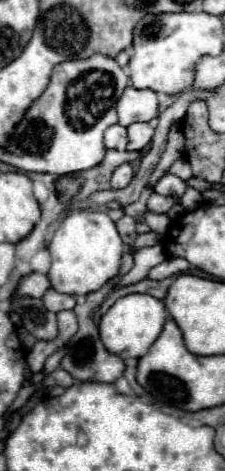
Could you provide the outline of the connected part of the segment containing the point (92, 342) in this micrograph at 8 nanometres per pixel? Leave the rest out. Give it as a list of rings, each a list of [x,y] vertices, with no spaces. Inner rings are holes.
[[[107,282],[101,290],[97,290],[97,292],[93,292],[93,294],[87,294],[85,296],[85,302],[81,302],[81,304],[77,304],[73,310],[75,310],[75,314],[77,314],[77,320],[79,320],[79,330],[77,330],[77,334],[71,338],[71,342],[67,344],[67,348],[65,348],[65,356],[63,356],[63,360],[61,360],[61,368],[65,370],[65,372],[69,372],[77,382],[115,382],[121,374],[123,374],[123,370],[125,370],[125,364],[123,364],[123,360],[121,358],[117,358],[117,356],[113,356],[113,354],[109,354],[107,350],[105,350],[105,346],[101,344],[101,340],[99,340],[99,332],[97,332],[97,326],[95,326],[95,322],[93,322],[93,314],[95,314],[95,310],[99,308],[99,304],[105,300],[105,296],[109,294],[113,290],[113,282]]]

